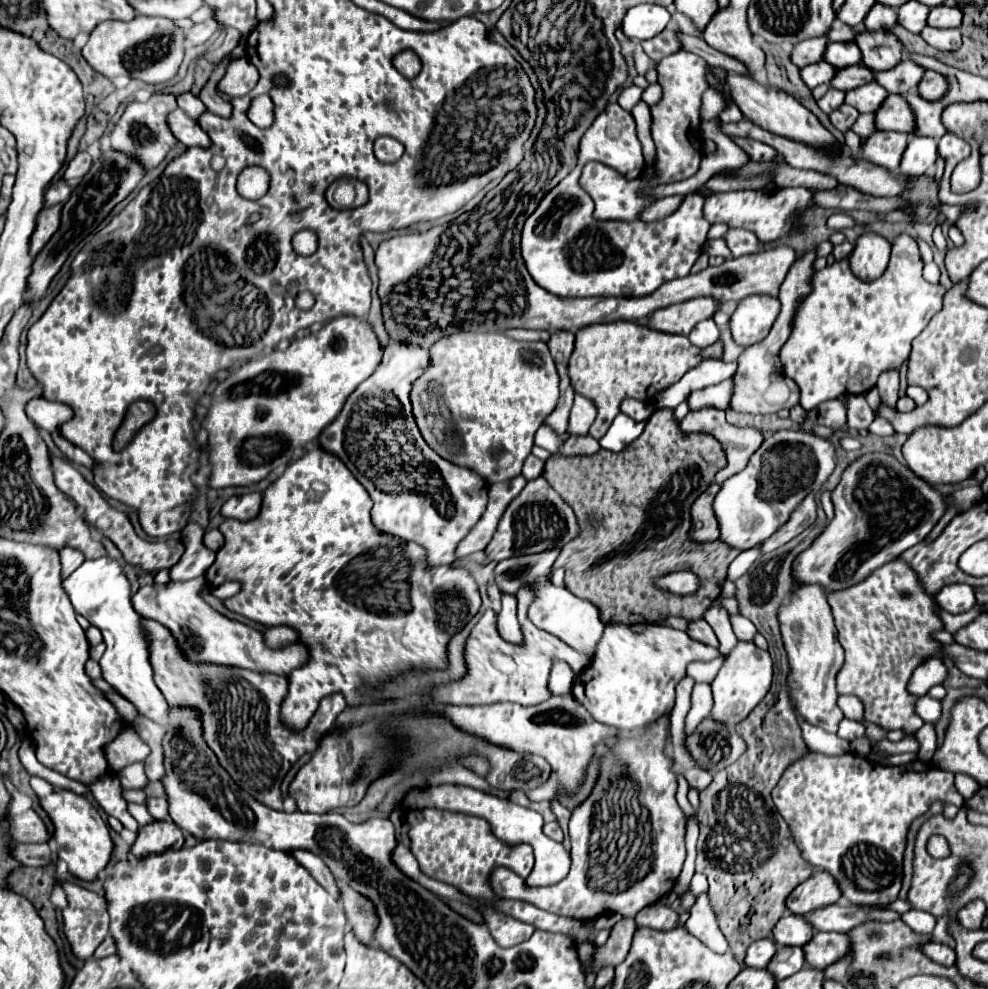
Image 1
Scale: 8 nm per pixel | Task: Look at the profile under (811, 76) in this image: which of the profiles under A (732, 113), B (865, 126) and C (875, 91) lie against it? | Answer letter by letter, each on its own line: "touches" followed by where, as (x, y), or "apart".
A: apart
B: apart
C: apart

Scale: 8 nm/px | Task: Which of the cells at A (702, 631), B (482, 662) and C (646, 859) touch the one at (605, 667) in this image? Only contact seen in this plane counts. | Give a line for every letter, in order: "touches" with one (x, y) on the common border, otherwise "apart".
A: touches (699, 641)
B: touches (585, 667)
C: touches (645, 725)

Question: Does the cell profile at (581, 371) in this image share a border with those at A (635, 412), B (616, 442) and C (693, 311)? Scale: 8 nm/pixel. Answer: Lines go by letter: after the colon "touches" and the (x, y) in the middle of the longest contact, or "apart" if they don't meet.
A: touches (634, 398)
B: touches (609, 426)
C: touches (663, 332)

